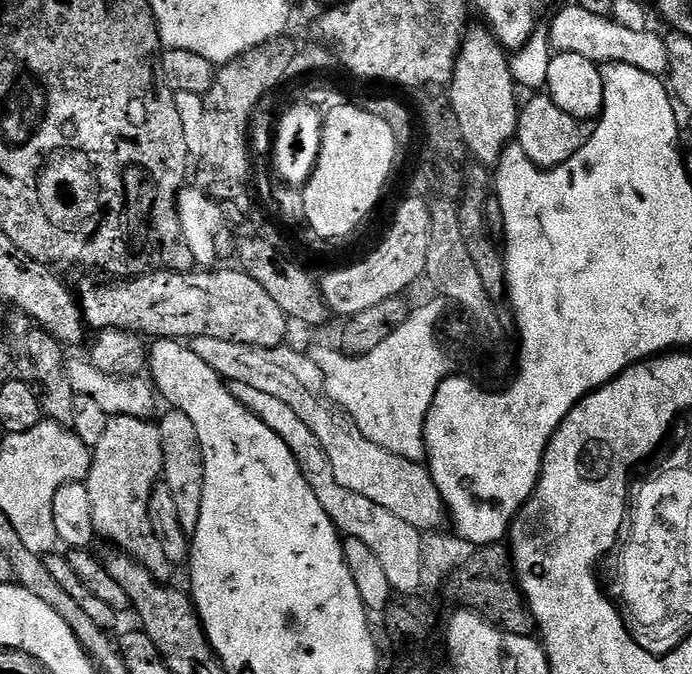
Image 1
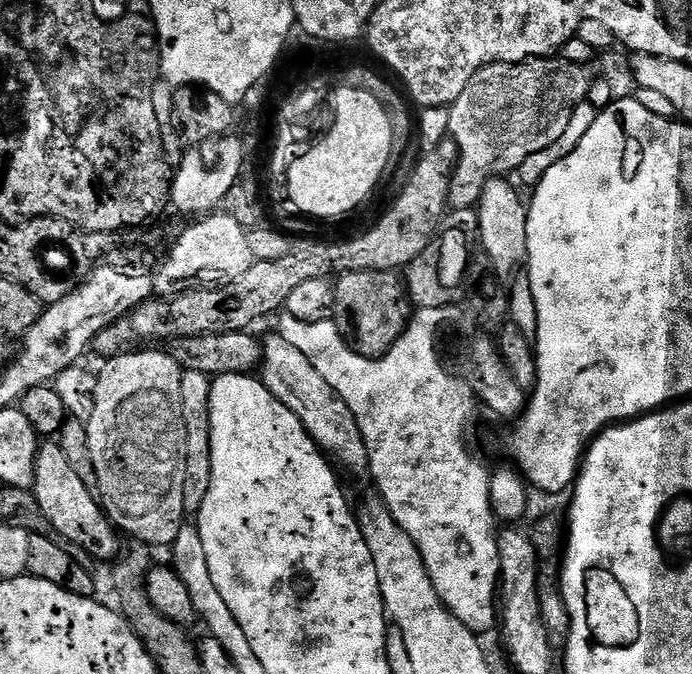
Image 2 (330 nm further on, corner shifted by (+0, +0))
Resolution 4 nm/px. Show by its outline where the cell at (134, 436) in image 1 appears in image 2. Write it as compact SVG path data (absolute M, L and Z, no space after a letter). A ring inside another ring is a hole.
M128 350L123 354L111 357L107 361L108 364L104 369L99 369L96 378L96 393L94 394L94 414L90 414L90 418L86 421L88 426L88 441L90 442L90 458L94 458L94 474L98 474L98 486L95 491L98 493L98 499L100 506L103 508L104 513L108 515L109 520L112 522L112 527L119 530L125 537L133 536L133 541L139 542L145 546L151 546L153 549L164 548L167 549L174 542L174 538L178 538L178 530L182 530L182 526L186 522L186 513L184 511L184 491L186 490L186 418L184 417L184 411L182 410L182 378L184 372L178 366L178 362L174 362L172 356L167 352L132 352L136 350Z

